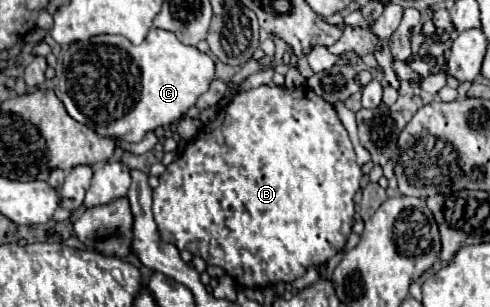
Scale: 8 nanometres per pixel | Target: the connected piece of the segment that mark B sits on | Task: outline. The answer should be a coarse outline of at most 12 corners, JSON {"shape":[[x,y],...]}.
{"shape":[[308,87],[240,91],[160,175],[240,287],[346,245],[362,169]]}

